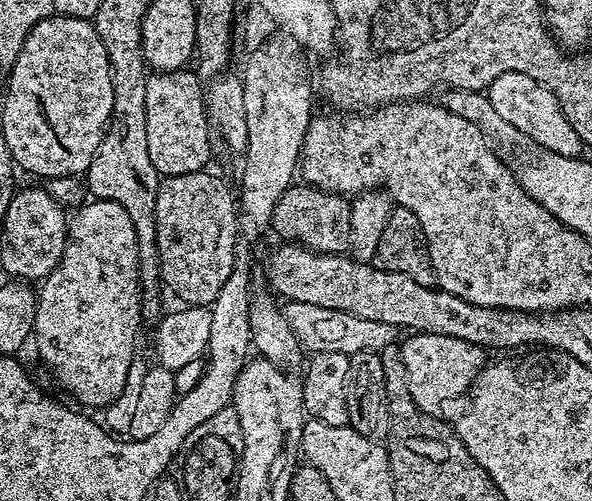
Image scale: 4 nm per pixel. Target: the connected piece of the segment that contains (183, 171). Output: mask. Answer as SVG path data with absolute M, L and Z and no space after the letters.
M159 74L151 78L148 89L148 153L152 153L152 165L158 178L167 184L191 179L209 168L200 89L193 74Z

